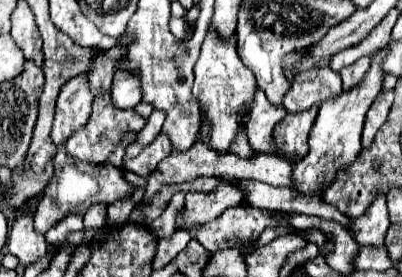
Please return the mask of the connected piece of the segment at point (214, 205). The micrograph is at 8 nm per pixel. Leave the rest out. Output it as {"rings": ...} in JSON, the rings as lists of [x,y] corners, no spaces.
{"rings":[[[220,179],[218,187],[210,193],[186,193],[184,217],[188,223],[208,223],[220,211],[234,205],[240,205],[240,191],[232,183],[226,183],[226,179]]]}

